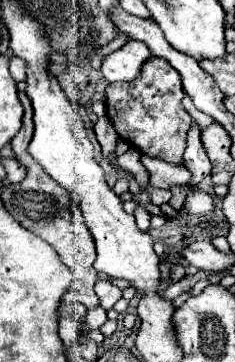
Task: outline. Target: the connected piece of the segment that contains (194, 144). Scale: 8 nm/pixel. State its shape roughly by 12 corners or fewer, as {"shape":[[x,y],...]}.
{"shape":[[200,127],[186,133],[184,161],[190,185],[210,175],[210,161],[200,141]]}

